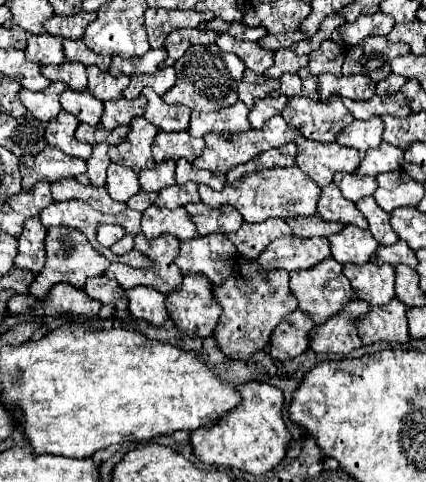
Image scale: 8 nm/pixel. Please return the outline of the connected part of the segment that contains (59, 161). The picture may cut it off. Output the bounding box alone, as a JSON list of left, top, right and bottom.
[19,147,85,191]

